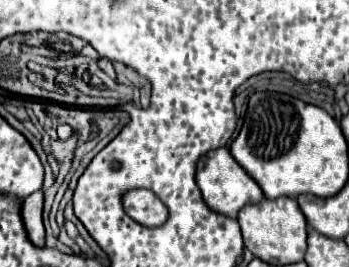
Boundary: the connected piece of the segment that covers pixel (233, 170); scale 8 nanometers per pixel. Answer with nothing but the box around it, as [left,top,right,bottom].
[197,147,263,217]

